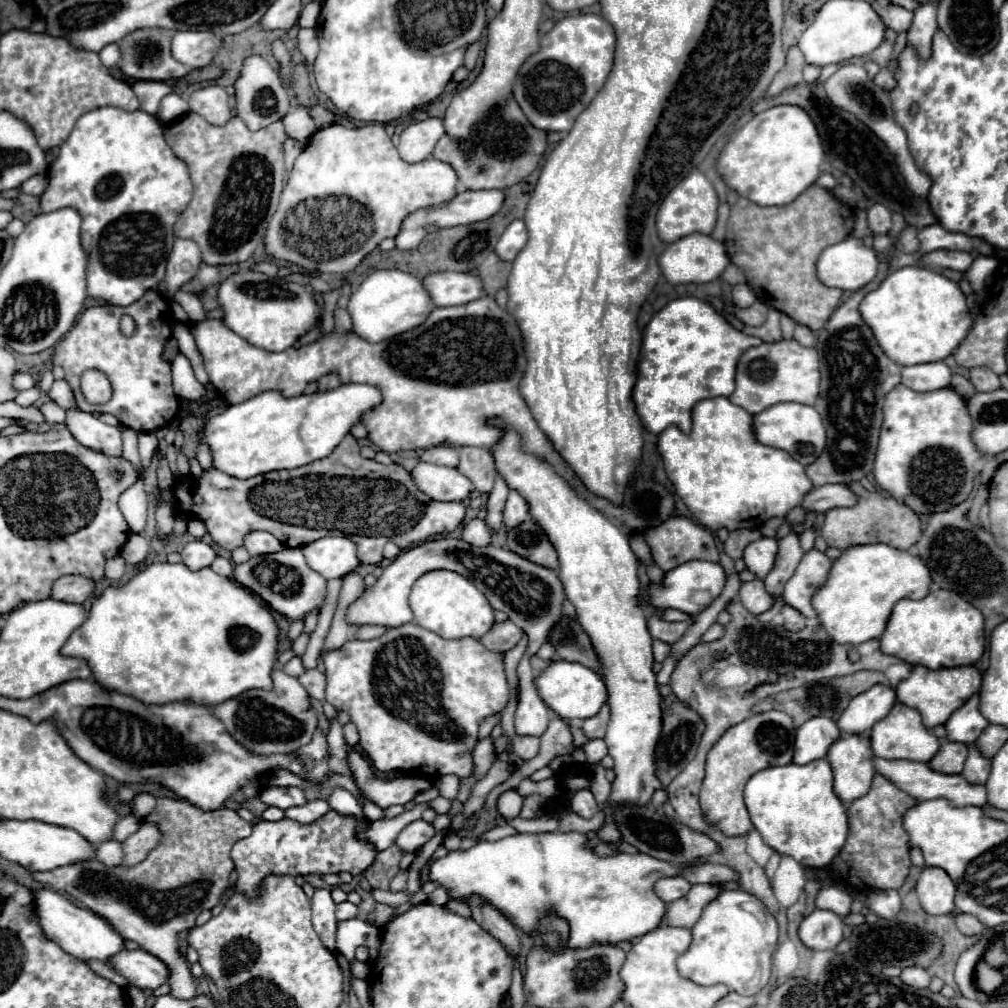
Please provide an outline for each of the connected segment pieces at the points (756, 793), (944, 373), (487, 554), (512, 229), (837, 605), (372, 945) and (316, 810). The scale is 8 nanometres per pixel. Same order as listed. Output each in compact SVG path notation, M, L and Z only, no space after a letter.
M827 759L759 771L745 787L745 805L763 841L779 855L789 855L803 867L827 867L849 835L847 807L833 791L833 771Z
M925 363L901 369L901 383L913 391L937 391L951 387L953 371L943 363Z
M437 539L417 545L403 555L399 555L377 579L377 583L367 589L347 611L347 621L351 625L387 625L387 627L401 627L413 621L413 613L407 605L409 593L413 583L433 569L449 569L463 577L467 577L491 603L495 611L507 613L509 621L513 621L519 629L523 629L529 637L529 645L525 651L523 661L529 661L539 647L549 639L553 627L565 617L563 615L563 601L565 591L559 575L549 569L541 567L509 549L503 547L471 547L463 539Z
M517 219L501 235L501 239L499 239L497 247L495 247L495 253L501 259L505 259L505 261L513 261L517 257L517 253L525 247L525 243L527 243L525 221L523 219Z
M885 543L849 547L833 561L829 579L813 597L819 621L837 643L863 643L879 639L887 627L891 611L901 599L925 599L931 591L931 571L919 555L895 549Z
M357 917L347 919L347 921L341 921L337 929L337 951L341 951L347 957L347 961L353 961L355 949L359 945L365 945L371 951L371 959L375 959L381 945L379 939L381 939L379 927Z
M315 799L315 801L307 801L305 805L285 809L285 817L293 819L293 821L299 821L299 823L313 823L315 819L319 819L319 817L325 815L327 811L329 811L327 801Z

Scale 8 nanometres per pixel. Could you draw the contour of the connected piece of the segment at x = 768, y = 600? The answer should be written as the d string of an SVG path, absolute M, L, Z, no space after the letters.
M753 579L749 583L743 583L739 589L739 599L745 605L745 609L749 609L753 615L765 613L773 607L773 595L765 589L765 583L761 579Z

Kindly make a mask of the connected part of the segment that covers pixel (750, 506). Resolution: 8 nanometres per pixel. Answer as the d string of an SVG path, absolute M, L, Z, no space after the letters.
M711 397L697 403L697 407L693 407L691 433L685 435L675 425L667 427L659 435L657 447L663 457L667 475L677 489L677 495L687 503L695 519L711 531L717 531L719 527L727 527L729 531L741 527L759 529L773 517L785 517L793 507L801 505L805 495L813 489L805 475L805 467L797 463L787 451L777 451L773 447L761 445L753 429L753 415L731 403L727 397Z

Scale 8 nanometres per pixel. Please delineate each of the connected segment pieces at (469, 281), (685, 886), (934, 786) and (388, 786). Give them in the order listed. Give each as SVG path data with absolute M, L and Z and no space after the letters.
M433 273L423 279L425 289L429 291L437 307L465 305L469 301L481 299L485 293L483 281L475 273Z
M663 877L655 883L655 893L657 897L661 897L665 903L673 903L675 899L681 899L687 895L687 891L691 889L691 883L683 877Z
M875 759L875 769L885 775L889 781L893 781L897 787L901 787L905 793L913 795L919 801L927 799L947 799L955 807L965 805L977 805L983 807L987 803L987 789L981 783L969 783L963 775L945 775L939 771L933 771L927 763L909 763L909 761L887 761L887 759Z
M351 751L349 765L353 769L353 777L355 777L359 791L369 801L377 803L383 809L391 807L391 805L405 805L417 793L433 787L433 783L423 777L395 777L389 781L381 781L373 775L367 759L361 757L357 751Z

